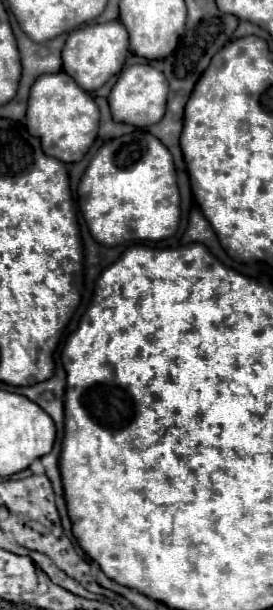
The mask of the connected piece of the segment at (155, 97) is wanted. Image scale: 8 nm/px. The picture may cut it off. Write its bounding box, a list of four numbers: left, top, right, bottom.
[108,63,168,127]

